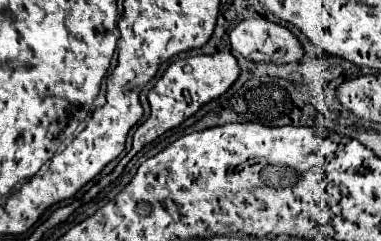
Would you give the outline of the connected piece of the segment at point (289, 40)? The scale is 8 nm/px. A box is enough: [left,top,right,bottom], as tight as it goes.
[230,17,304,63]

